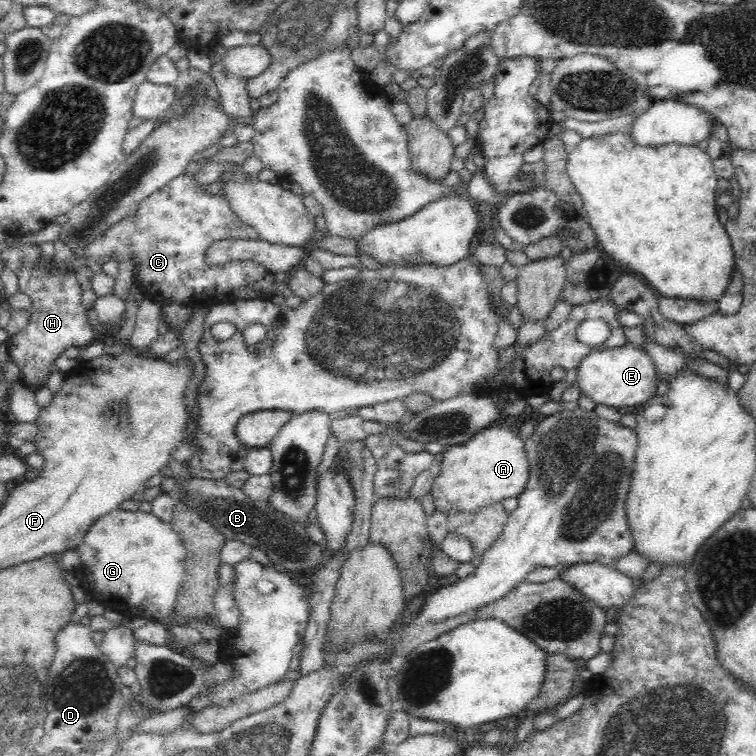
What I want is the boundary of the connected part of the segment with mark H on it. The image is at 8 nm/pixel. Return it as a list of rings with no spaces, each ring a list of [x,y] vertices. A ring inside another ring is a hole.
[[[22,243],[20,247],[5,246],[1,253],[3,266],[10,268],[18,280],[17,290],[31,300],[31,314],[28,324],[14,336],[8,338],[8,352],[11,360],[19,365],[20,379],[35,389],[46,380],[49,364],[62,355],[64,348],[76,346],[85,348],[97,337],[94,326],[88,323],[86,309],[82,308],[82,285],[76,277],[76,268],[69,268],[54,256],[43,257],[40,244]]]

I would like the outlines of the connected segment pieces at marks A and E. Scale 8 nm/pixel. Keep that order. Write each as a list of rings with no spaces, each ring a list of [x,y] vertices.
[[[502,418],[492,426],[486,426],[486,428],[478,430],[470,440],[450,446],[442,452],[439,456],[442,462],[440,476],[434,480],[434,484],[431,486],[436,509],[446,512],[451,509],[458,509],[475,514],[482,510],[484,506],[493,502],[500,502],[511,496],[517,497],[524,491],[530,478],[530,463],[528,463],[528,455],[526,455],[525,440],[520,437],[518,432],[513,430],[510,422]]]
[[[629,342],[616,348],[596,348],[580,361],[577,373],[576,383],[586,396],[590,396],[595,404],[606,404],[616,409],[648,403],[655,395],[658,382],[653,358],[644,348]]]

